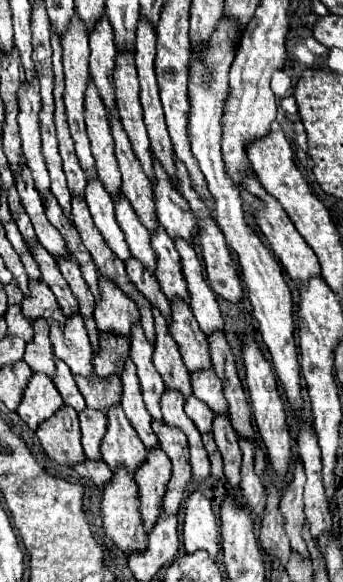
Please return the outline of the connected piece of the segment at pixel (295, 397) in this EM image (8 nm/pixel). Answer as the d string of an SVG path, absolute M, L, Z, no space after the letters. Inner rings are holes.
M219 21L209 49L201 61L191 63L189 71L189 139L191 139L191 151L195 159L199 161L199 169L203 171L209 191L217 203L215 209L215 221L221 227L227 245L237 253L239 267L243 273L243 281L247 285L247 295L253 305L253 313L259 321L259 329L263 335L263 341L269 349L273 371L289 399L289 405L299 417L299 411L303 409L303 397L301 397L301 375L299 375L299 361L297 361L297 347L295 347L295 323L293 323L293 301L291 291L281 275L281 267L271 255L271 251L261 243L261 239L255 235L255 231L245 223L245 211L243 201L239 199L239 191L231 183L231 179L225 173L223 157L221 157L221 113L223 113L223 101L227 97L227 73L231 67L231 61L235 57L235 43L237 43L237 27L233 21Z

